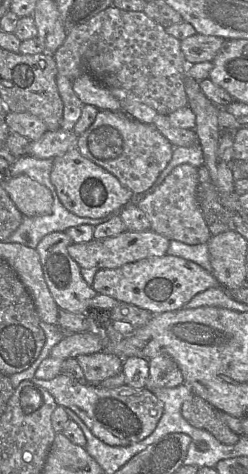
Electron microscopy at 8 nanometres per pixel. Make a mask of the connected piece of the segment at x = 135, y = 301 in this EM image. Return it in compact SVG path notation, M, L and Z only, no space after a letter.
M165 254L128 263L118 268L98 269L92 283L98 294L103 294L139 308L153 315L179 310L196 294L220 284L212 273L198 264L181 257Z

